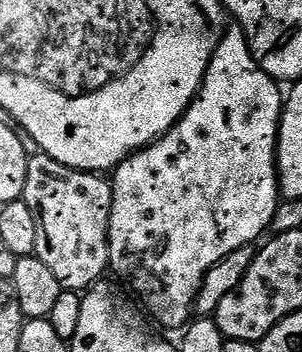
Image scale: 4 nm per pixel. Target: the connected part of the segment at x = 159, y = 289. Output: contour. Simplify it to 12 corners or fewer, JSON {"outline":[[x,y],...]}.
{"outline":[[230,25],[112,171],[109,270],[180,331],[279,207],[283,90]]}

